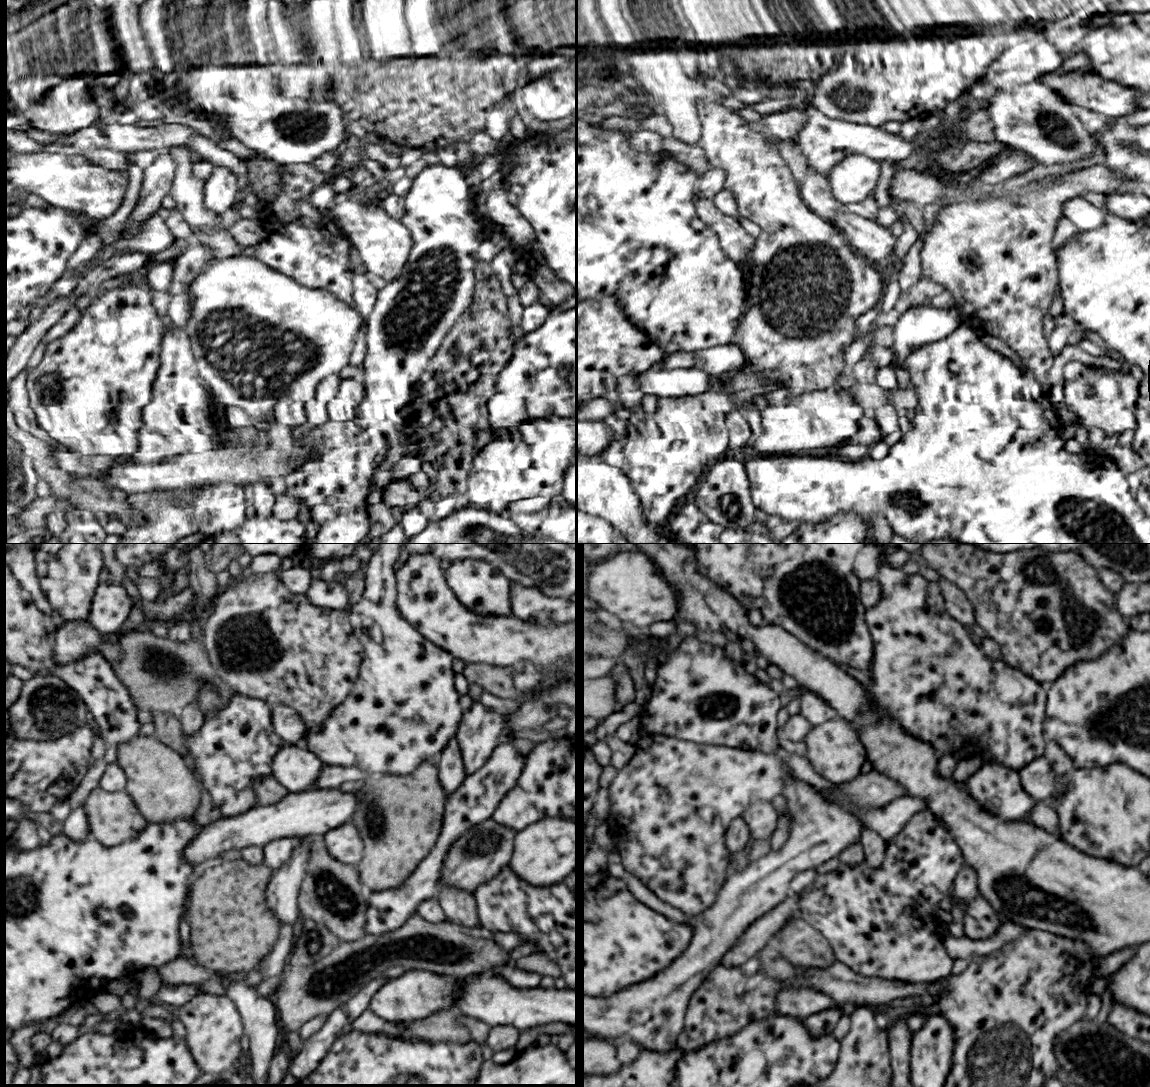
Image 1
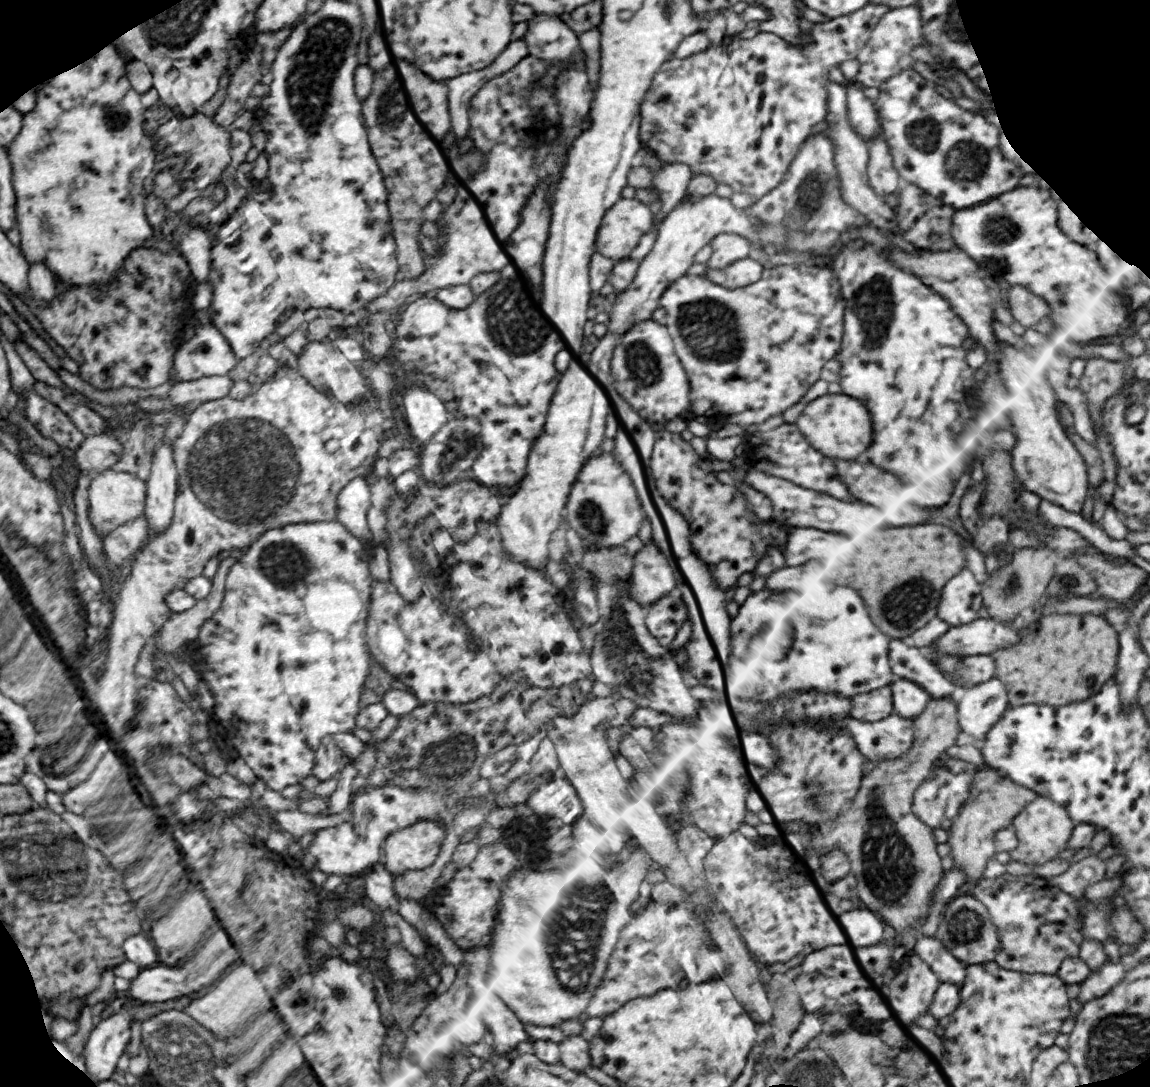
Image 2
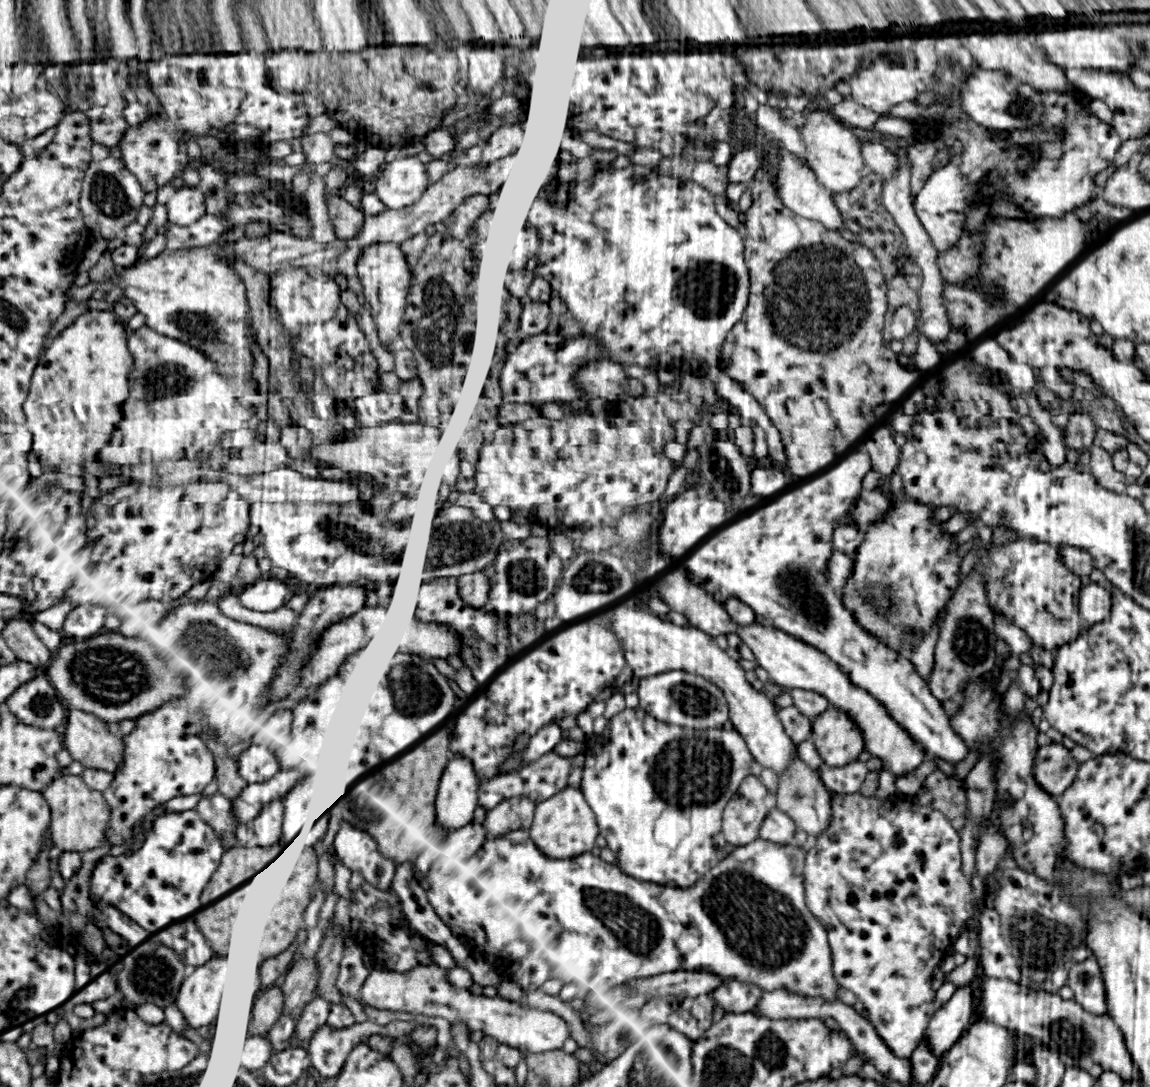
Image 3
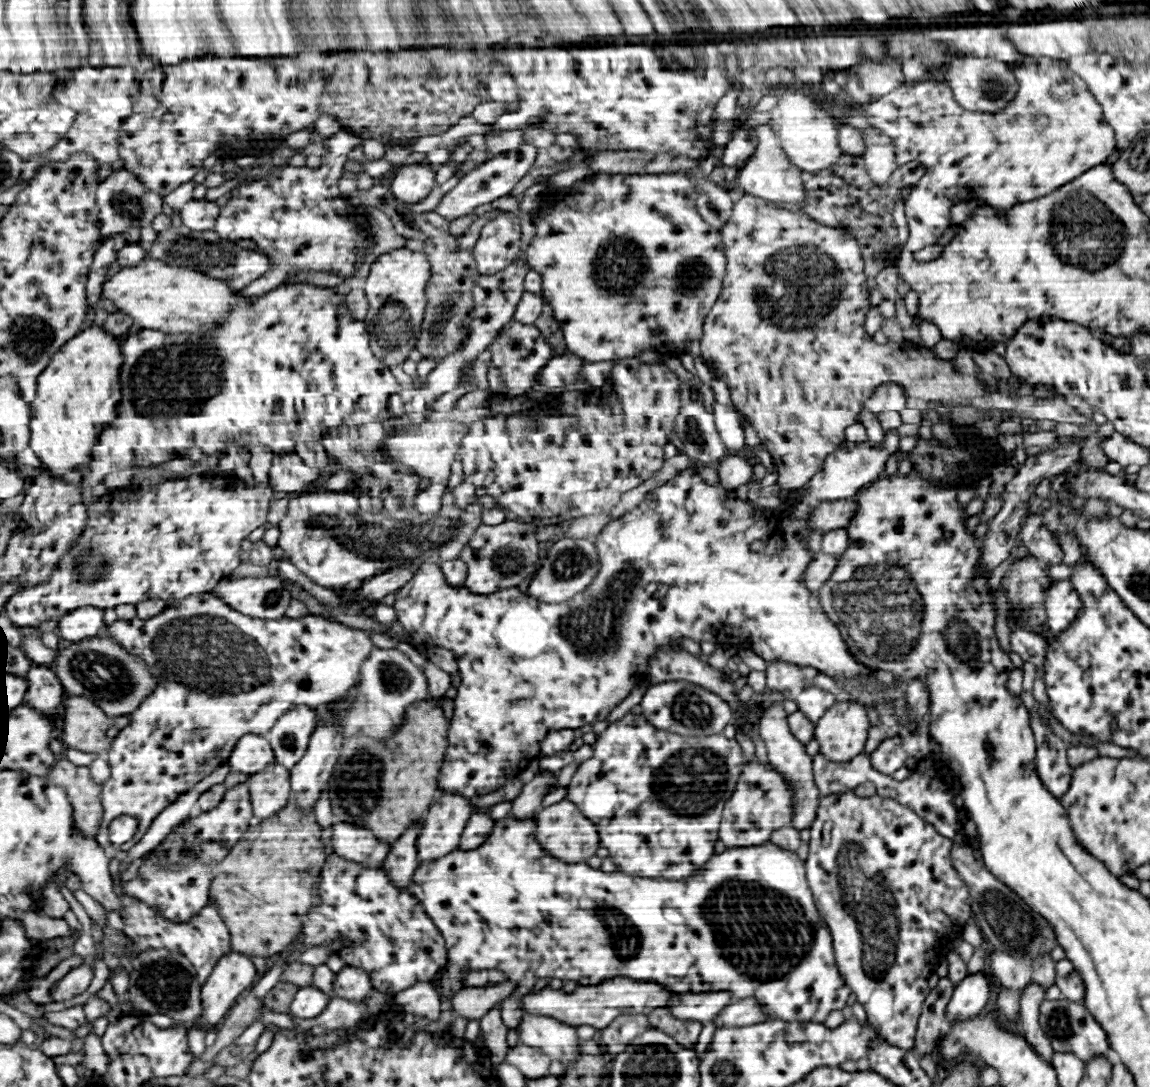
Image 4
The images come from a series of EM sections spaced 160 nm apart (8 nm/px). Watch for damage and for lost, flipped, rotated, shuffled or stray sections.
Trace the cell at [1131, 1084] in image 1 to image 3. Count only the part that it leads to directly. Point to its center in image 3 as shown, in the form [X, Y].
[1079, 1040]

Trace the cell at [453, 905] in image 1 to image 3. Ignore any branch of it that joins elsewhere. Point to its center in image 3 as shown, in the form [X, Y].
[456, 848]

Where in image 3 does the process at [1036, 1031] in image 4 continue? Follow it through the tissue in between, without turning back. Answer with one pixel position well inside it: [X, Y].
[1049, 1071]

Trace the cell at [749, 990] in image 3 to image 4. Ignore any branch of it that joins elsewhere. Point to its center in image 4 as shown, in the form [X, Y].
[704, 1008]

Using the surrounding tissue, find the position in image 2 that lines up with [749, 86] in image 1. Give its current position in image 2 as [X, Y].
[90, 615]

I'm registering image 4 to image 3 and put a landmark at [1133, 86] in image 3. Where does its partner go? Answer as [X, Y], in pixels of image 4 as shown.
[1127, 79]

